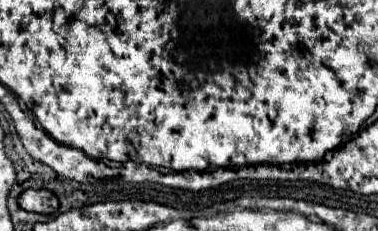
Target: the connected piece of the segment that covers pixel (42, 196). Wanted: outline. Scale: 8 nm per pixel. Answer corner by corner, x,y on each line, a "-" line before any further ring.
23,190
19,196
19,206
27,212
37,212
37,214
53,214
59,208
59,200
53,192
49,190

